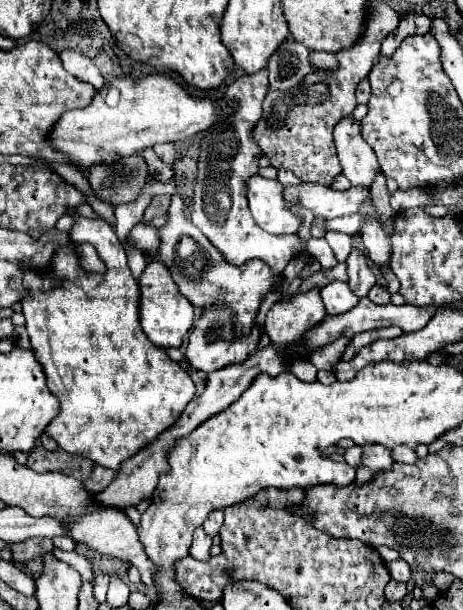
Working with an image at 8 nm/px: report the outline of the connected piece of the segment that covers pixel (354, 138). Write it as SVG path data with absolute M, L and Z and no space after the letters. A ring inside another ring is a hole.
M344 116L334 128L334 144L342 164L342 174L354 184L368 186L380 172L374 150L366 144L360 132L360 122L354 116Z

